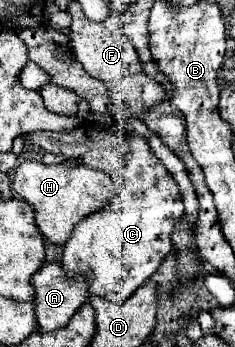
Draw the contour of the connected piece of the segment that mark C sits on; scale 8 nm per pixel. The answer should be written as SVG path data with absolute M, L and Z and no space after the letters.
M80 124L68 132L30 132L24 134L36 148L66 156L88 168L98 168L108 174L116 186L116 198L100 212L94 212L84 222L76 224L70 240L64 244L62 266L68 276L84 276L88 296L100 296L114 304L124 304L162 264L172 250L172 228L184 214L178 184L170 174L160 176L160 160L142 136L118 138L112 132L96 130Z

